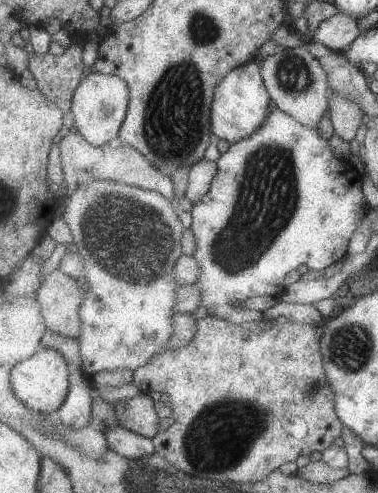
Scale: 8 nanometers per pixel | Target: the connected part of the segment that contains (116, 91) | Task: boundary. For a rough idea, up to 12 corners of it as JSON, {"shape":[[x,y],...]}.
{"shape":[[89,71],[72,98],[74,128],[93,146],[117,141],[131,91]]}

